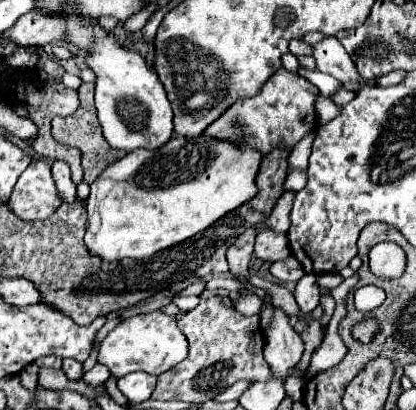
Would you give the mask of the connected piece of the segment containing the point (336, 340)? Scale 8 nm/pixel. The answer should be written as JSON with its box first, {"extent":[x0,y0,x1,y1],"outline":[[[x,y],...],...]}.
{"extent":[307,275,358,378],"outline":[[[352,275],[348,279],[344,279],[336,289],[330,291],[330,295],[336,301],[336,307],[327,327],[326,336],[320,346],[313,352],[310,365],[307,371],[307,378],[315,377],[318,373],[330,369],[328,365],[336,363],[342,357],[342,340],[338,335],[338,325],[346,315],[346,293],[358,283],[358,275]]]}

